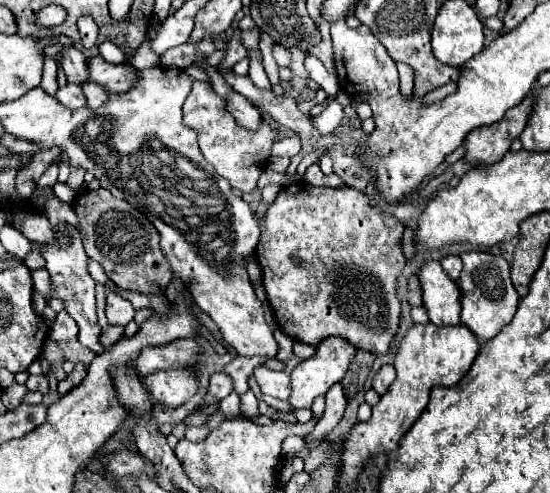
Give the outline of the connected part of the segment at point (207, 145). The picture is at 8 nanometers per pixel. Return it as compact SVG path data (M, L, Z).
M201 80L193 82L193 90L183 106L183 118L187 126L199 132L201 152L205 160L217 170L217 174L227 178L231 186L241 192L245 194L253 192L261 170L271 158L271 148L273 148L271 144L277 140L277 130L265 120L261 120L261 128L257 128L255 132L249 132L247 128L237 126L233 116L225 110L223 98L215 94L209 82L201 82Z

